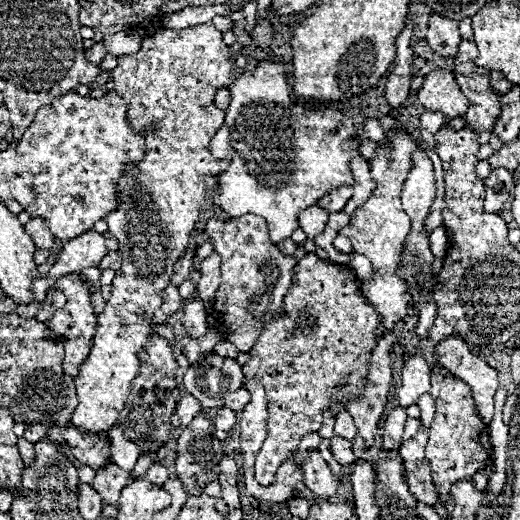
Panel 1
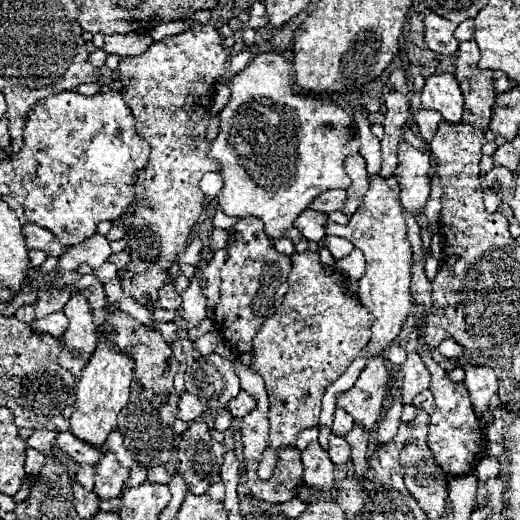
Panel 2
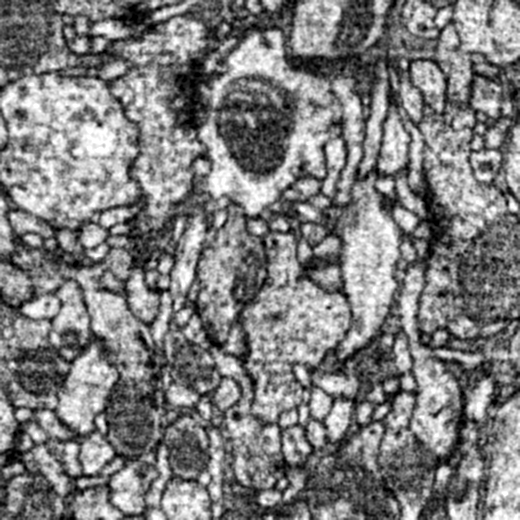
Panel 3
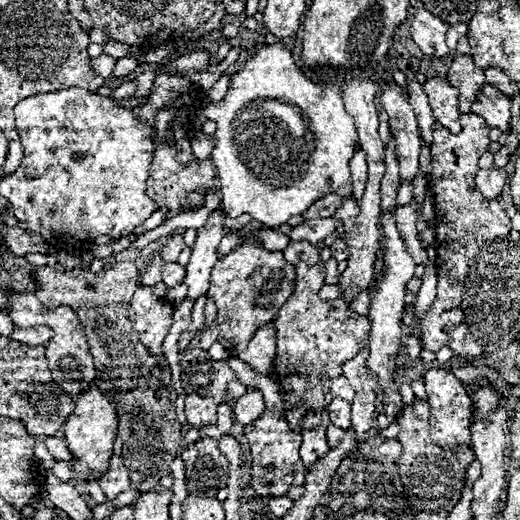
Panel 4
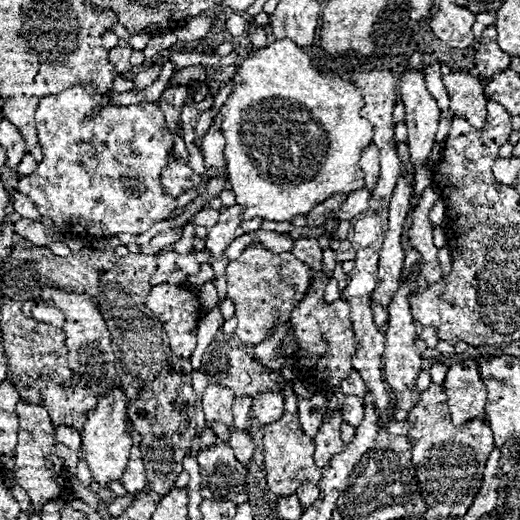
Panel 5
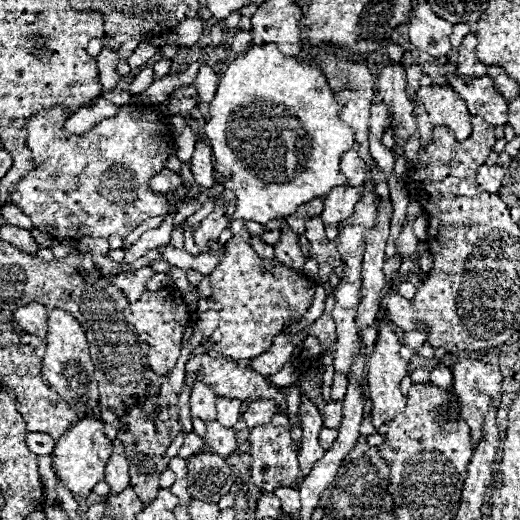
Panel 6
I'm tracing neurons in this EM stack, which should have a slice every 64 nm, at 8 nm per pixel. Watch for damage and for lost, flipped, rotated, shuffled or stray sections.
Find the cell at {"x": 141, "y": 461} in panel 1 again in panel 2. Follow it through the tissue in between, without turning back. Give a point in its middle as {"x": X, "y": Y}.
{"x": 138, "y": 475}

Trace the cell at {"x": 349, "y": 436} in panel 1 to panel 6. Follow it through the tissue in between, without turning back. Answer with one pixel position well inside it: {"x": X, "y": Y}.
{"x": 333, "y": 411}

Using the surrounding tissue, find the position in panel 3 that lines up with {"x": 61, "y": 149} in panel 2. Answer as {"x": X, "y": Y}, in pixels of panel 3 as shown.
{"x": 44, "y": 134}

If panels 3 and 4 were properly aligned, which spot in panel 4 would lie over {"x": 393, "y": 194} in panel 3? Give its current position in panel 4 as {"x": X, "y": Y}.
{"x": 411, "y": 211}

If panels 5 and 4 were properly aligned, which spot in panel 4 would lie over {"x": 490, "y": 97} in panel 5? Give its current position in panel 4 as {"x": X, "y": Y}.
{"x": 467, "y": 107}

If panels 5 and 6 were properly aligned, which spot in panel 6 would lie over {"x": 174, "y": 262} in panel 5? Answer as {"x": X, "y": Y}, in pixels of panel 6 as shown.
{"x": 158, "y": 268}

